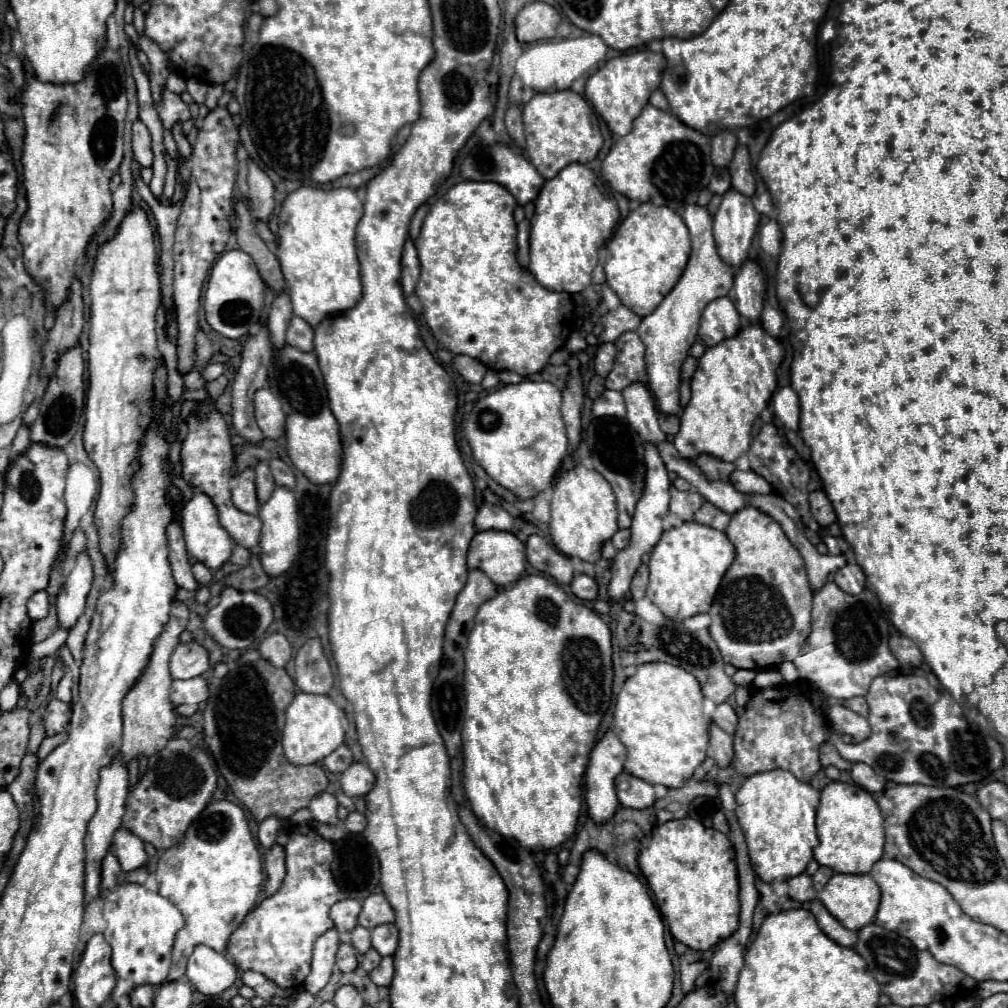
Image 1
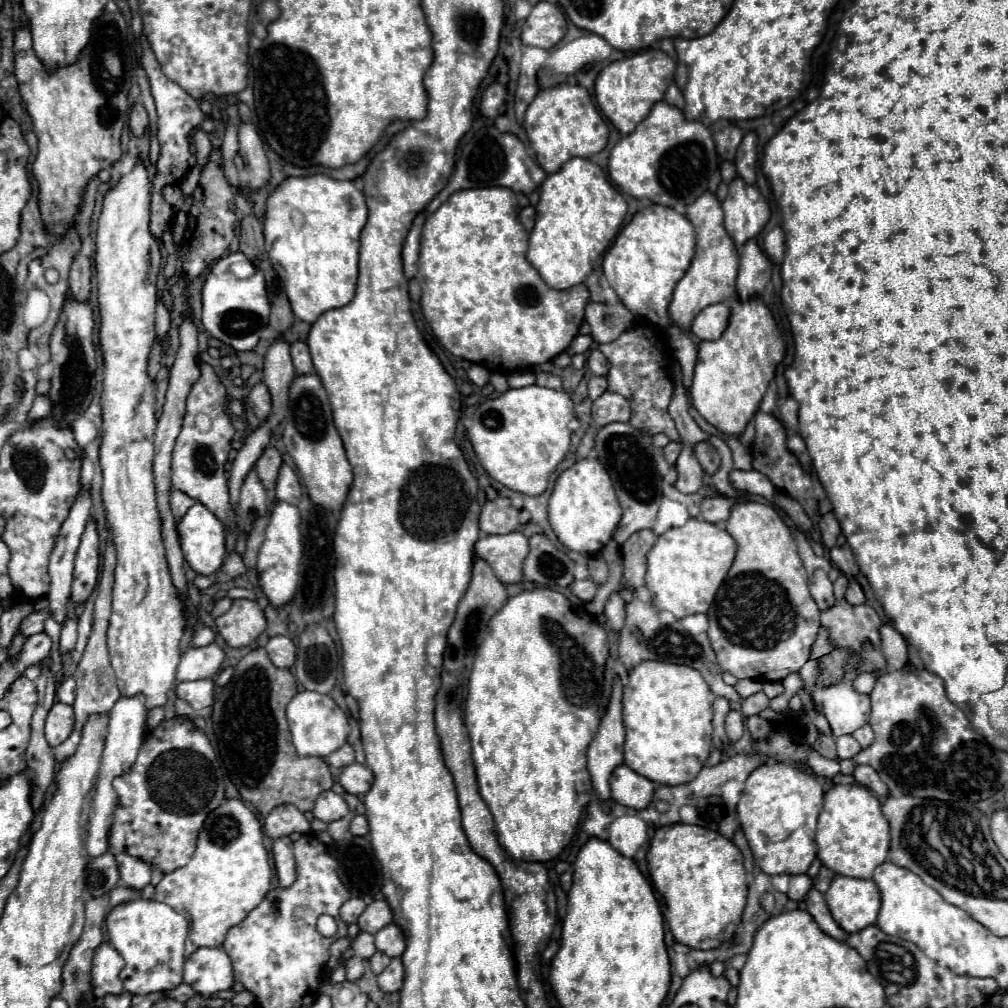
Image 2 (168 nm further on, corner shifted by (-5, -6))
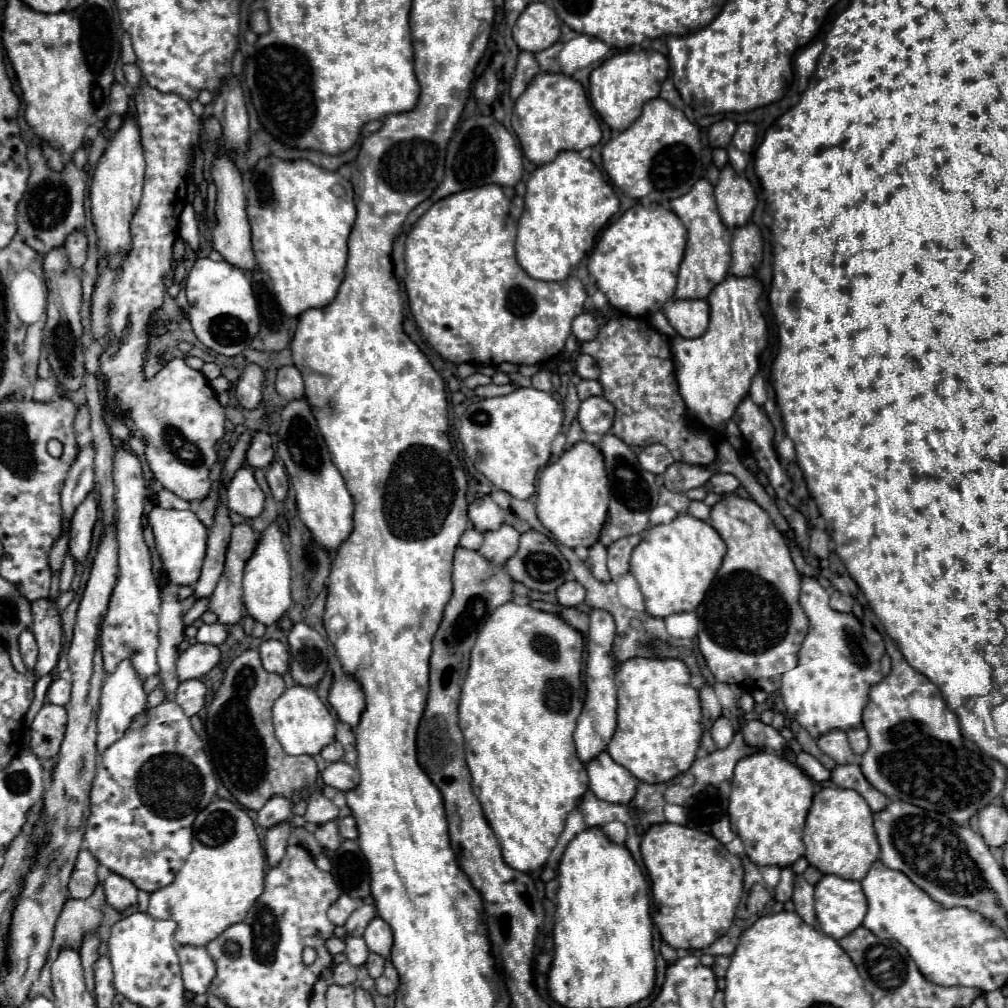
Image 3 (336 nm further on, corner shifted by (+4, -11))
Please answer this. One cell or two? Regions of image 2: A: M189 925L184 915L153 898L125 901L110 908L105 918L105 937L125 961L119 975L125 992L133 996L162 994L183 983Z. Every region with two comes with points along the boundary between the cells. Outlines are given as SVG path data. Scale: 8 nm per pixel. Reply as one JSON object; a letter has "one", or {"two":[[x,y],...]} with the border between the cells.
{"A":"one"}

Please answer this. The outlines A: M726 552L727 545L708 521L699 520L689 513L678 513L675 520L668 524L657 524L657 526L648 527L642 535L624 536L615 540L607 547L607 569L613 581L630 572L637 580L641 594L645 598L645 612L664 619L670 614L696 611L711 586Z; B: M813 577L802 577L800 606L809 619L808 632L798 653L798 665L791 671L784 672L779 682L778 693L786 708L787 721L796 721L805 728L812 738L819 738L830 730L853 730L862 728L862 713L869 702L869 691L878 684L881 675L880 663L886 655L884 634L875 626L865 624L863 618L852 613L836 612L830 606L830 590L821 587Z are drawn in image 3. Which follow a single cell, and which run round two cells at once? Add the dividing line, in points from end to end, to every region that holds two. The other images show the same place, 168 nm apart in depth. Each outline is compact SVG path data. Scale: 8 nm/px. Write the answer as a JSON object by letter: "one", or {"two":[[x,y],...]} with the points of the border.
{"A":{"two":[[642,535],[630,552],[630,571]]},"B":"one"}

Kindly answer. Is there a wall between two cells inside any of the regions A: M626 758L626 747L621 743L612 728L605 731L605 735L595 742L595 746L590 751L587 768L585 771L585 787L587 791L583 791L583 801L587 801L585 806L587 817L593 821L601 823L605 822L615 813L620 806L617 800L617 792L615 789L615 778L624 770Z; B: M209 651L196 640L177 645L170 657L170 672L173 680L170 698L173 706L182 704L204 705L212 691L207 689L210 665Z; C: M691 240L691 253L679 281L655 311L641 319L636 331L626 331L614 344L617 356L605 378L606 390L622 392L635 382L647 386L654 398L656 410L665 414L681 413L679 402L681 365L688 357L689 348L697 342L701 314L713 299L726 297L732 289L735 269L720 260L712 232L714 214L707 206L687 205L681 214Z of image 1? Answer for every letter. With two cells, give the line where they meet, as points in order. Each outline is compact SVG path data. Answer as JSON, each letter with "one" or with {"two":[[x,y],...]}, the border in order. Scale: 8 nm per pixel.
{"A":"one","B":{"two":[[204,676],[197,675],[186,679],[174,680]]},"C":{"two":[[636,331],[645,348],[644,361],[647,385]]}}

